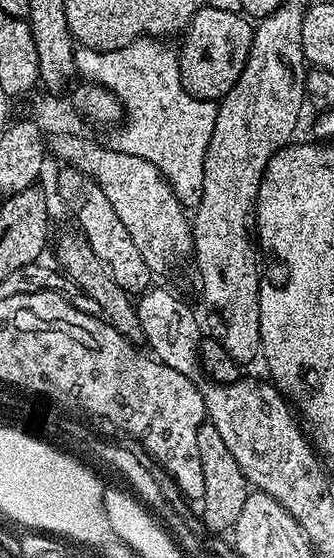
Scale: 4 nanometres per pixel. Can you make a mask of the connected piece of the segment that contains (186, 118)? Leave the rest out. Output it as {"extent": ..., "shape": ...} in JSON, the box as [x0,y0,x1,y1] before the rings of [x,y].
{"extent":[73,35,217,211],"shape":[[[148,35],[137,38],[117,51],[99,53],[96,49],[79,47],[75,50],[73,69],[76,74],[80,73],[83,76],[80,78],[84,82],[112,93],[122,106],[122,116],[125,120],[118,126],[120,129],[113,142],[114,148],[120,153],[137,155],[137,159],[145,159],[151,163],[167,180],[184,210],[194,211],[203,190],[205,155],[209,139],[213,135],[213,123],[217,119],[217,105],[214,101],[199,101],[184,91],[179,78],[179,59],[176,50],[162,45],[163,43],[162,40]]]}

